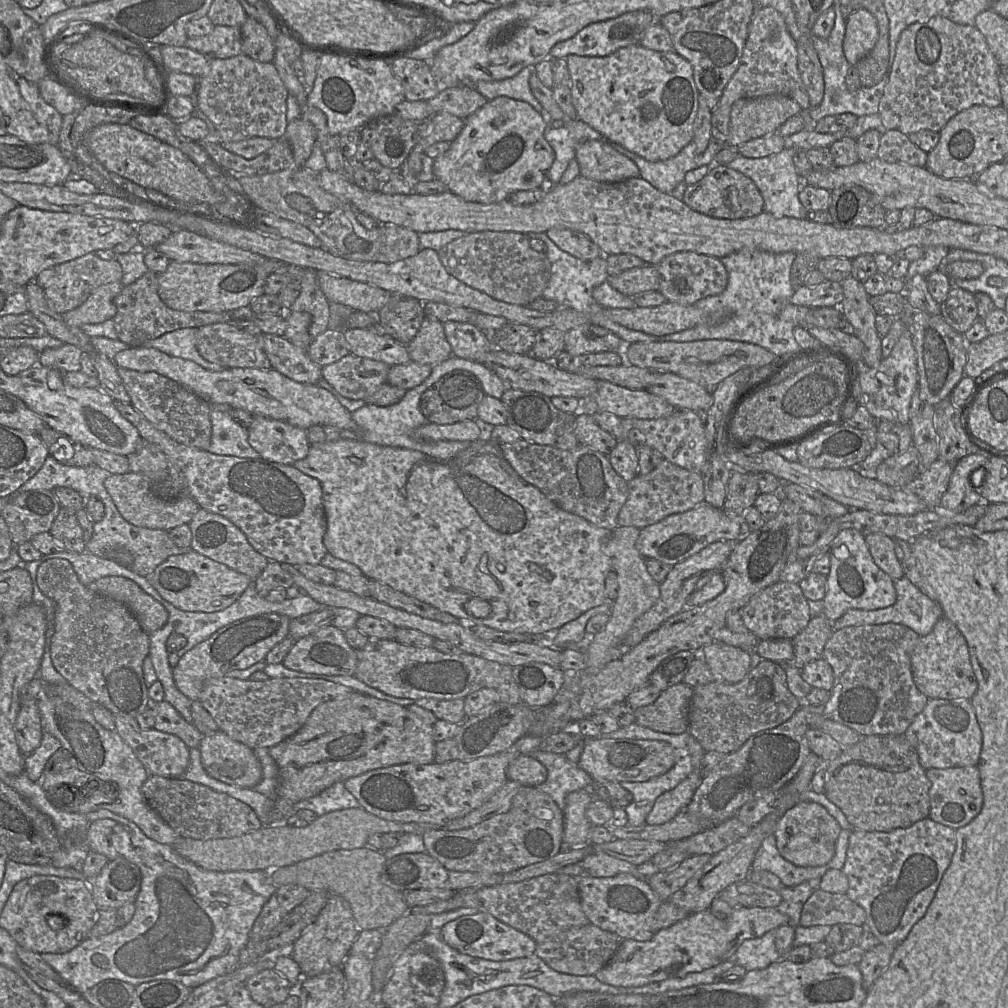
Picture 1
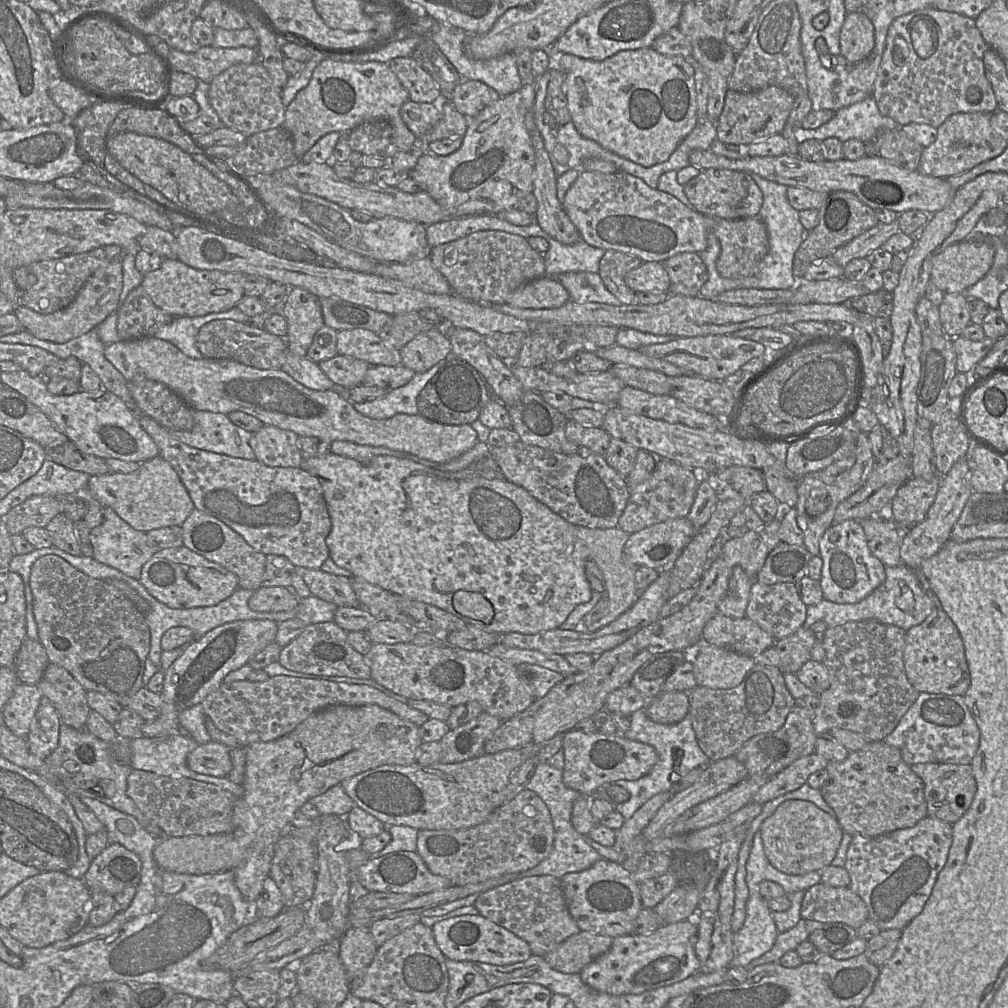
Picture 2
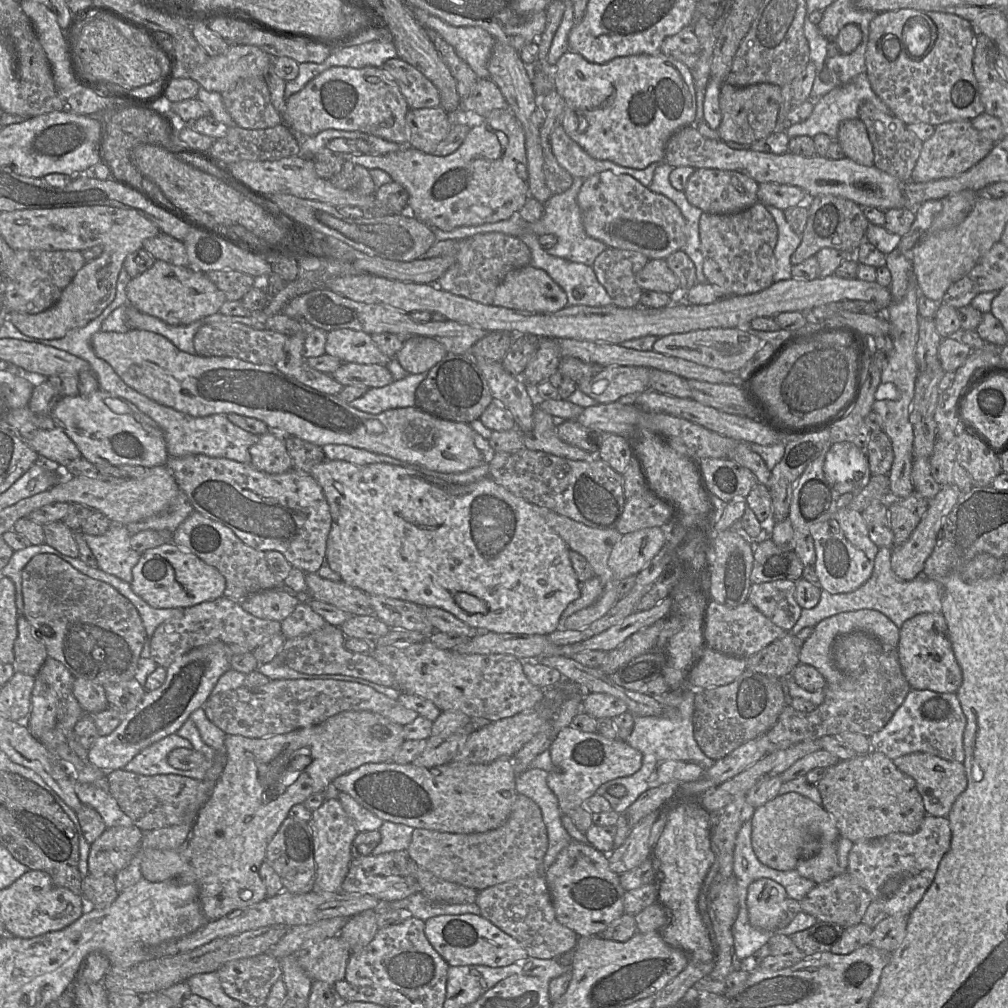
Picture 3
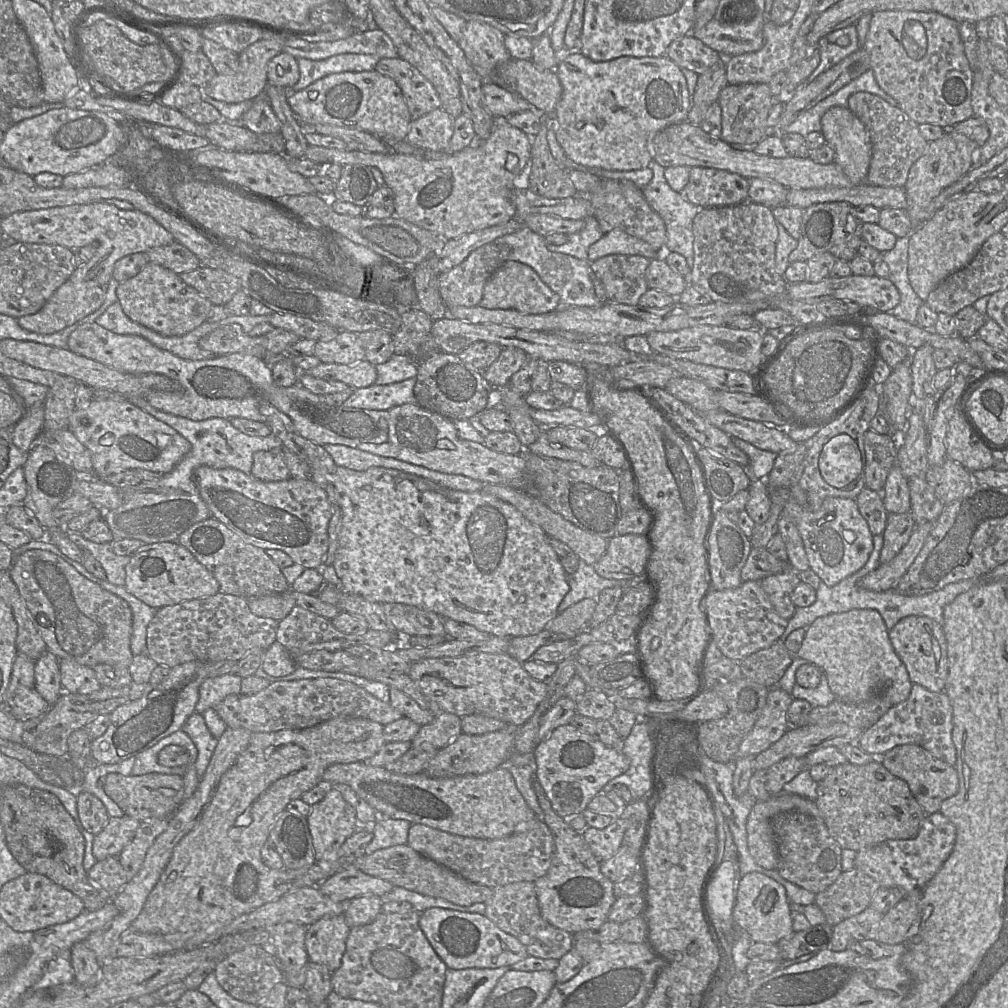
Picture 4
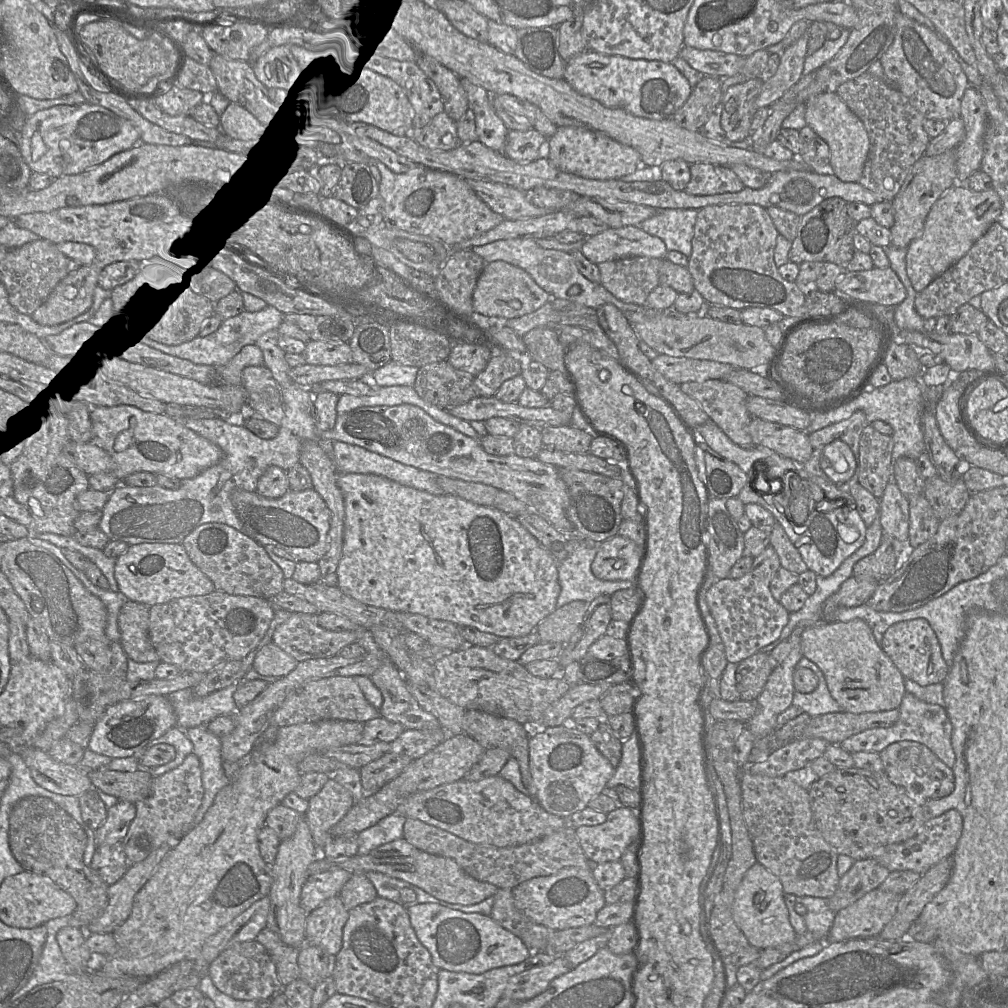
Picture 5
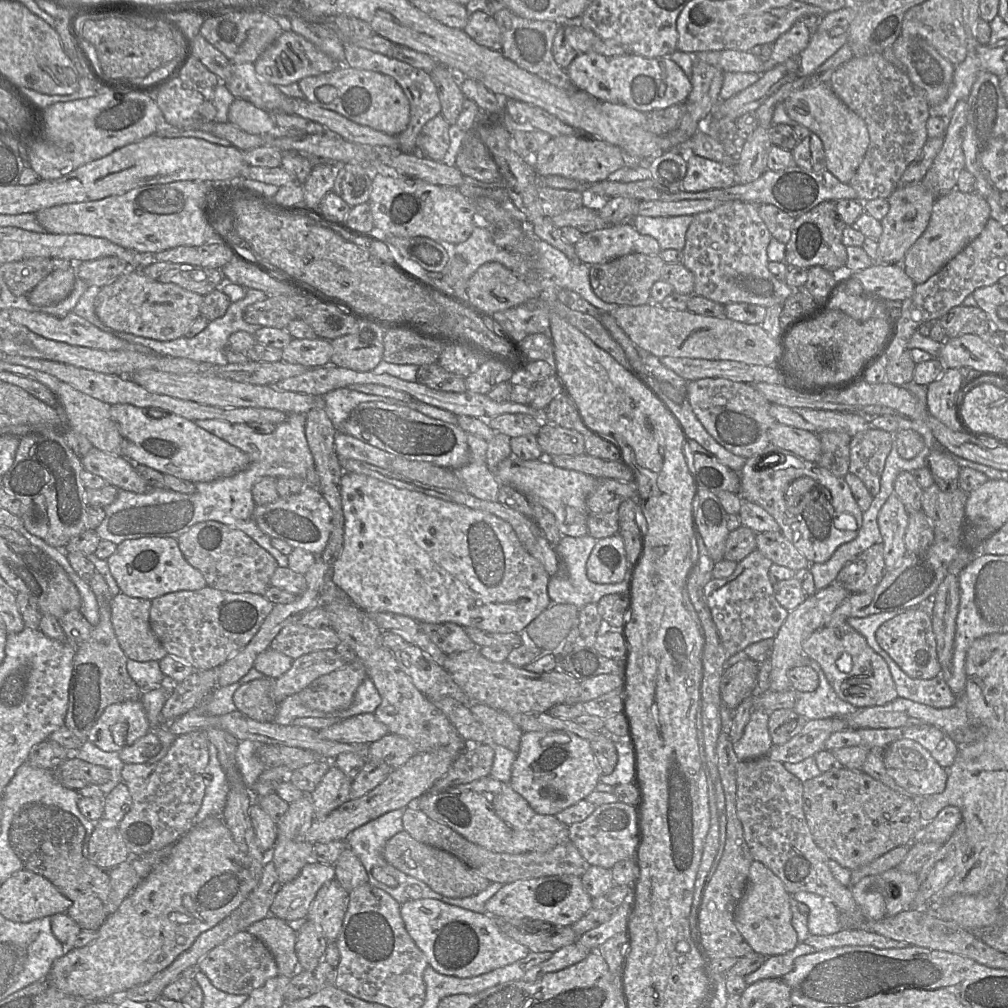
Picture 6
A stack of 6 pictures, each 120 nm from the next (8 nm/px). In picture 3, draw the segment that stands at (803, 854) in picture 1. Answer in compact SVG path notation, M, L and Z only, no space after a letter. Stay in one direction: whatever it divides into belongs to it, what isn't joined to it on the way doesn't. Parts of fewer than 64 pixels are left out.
M796 792L777 795L772 800L755 809L751 818L751 844L758 860L775 870L794 870L798 861L807 855L807 843L811 840L820 840L837 843L840 838L835 820L821 805Z

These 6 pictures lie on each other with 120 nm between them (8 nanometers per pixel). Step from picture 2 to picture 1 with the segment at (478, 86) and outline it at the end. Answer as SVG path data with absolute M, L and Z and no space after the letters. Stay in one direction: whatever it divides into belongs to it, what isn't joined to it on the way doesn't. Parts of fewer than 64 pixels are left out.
M471 85L441 88L434 98L428 100L434 113L448 112L465 120L481 108L487 99Z

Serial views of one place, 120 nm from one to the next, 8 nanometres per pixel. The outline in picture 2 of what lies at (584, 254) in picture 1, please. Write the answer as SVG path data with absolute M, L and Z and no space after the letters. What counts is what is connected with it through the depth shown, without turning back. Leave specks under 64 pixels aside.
M530 112L525 117L525 125L530 134L531 142L535 152L535 163L533 171L533 191L537 200L537 211L535 213L535 219L541 229L555 240L562 244L571 245L581 237L577 228L573 225L560 201L557 198L557 175L553 169L552 163L549 159L549 155L544 146L544 140L537 129L533 112Z

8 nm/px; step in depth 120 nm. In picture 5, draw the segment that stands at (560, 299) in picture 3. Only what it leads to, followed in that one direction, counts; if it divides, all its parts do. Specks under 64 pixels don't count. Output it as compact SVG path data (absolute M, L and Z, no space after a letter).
M496 260L487 263L481 272L473 291L472 306L474 312L487 317L512 319L536 311L551 299L525 270Z

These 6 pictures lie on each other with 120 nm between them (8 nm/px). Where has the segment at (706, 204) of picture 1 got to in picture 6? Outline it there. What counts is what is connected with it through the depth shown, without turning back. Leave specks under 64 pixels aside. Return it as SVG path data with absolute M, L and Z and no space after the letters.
M687 154L687 172L682 191L703 192L728 188L736 183L732 167L693 154Z

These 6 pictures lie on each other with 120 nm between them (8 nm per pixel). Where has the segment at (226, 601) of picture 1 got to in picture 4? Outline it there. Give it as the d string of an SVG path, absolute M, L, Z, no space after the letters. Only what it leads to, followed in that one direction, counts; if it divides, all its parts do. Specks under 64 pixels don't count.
M177 541L141 546L131 555L125 572L126 590L155 608L208 597L219 592L219 583L215 576Z

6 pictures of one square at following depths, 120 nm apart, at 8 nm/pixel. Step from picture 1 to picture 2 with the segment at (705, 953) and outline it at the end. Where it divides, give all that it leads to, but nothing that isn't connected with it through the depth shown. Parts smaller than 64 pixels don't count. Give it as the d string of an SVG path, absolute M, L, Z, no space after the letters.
M696 919L664 924L647 935L615 937L610 949L587 965L580 976L592 989L617 996L668 986L699 972L700 962L695 954L697 940Z

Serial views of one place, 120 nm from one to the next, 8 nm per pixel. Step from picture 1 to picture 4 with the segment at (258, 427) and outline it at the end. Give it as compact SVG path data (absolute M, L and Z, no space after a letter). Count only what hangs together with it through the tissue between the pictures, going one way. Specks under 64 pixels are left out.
M280 448L254 453L251 474L266 482L282 481L291 477Z

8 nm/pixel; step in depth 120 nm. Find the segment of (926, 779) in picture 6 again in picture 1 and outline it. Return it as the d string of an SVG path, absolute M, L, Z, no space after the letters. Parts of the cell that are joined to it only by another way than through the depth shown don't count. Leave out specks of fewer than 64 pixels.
M977 766L930 768L926 770L926 776L931 782L928 816L931 820L956 830L967 825L979 814L983 806L983 791Z

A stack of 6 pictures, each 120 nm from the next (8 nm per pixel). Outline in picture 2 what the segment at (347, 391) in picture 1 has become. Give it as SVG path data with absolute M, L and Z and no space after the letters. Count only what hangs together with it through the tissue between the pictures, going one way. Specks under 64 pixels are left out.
M336 355L318 363L324 374L336 385L348 390L362 384L370 365L363 360Z

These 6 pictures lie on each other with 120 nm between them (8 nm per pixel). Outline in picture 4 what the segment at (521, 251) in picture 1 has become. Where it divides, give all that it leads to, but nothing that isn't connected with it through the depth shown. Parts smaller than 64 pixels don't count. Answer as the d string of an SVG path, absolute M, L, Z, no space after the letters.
M491 242L471 252L459 265L441 273L438 277L438 289L445 306L449 308L453 306L473 307L479 305L487 280L508 260L509 253L509 246Z

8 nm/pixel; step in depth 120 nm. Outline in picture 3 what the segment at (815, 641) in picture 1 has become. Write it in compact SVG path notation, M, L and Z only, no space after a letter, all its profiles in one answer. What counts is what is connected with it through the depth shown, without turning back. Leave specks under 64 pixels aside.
M786 633L746 659L746 670L768 677L784 678L800 664L799 654L804 641Z

